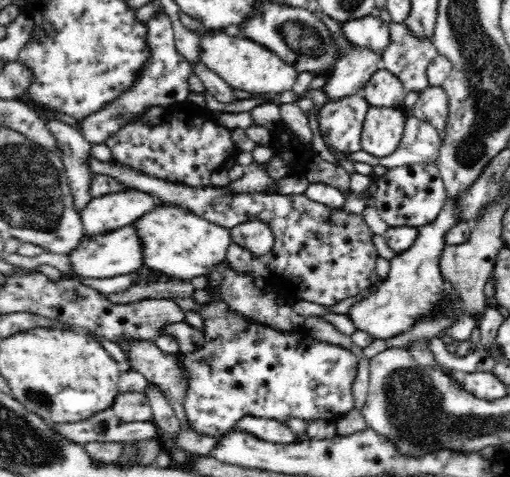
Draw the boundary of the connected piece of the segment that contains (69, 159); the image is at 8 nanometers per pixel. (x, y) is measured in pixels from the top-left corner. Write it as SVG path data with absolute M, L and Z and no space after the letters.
M50 118L45 125L56 138L58 151L62 153L61 160L68 177L70 191L74 197L74 207L80 212L93 199L89 188L94 172L89 169L87 161L92 144L85 140L78 129L60 120Z

